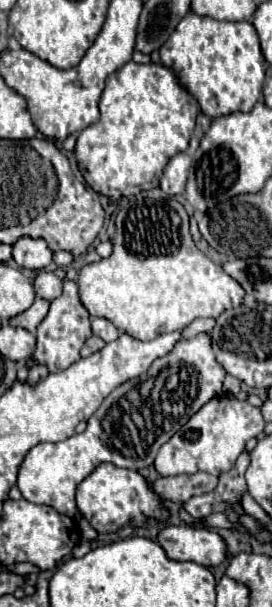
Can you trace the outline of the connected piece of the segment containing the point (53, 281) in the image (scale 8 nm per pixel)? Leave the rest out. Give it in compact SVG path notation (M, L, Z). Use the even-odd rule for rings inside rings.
M39 271L35 277L35 293L47 301L57 299L61 295L61 287L63 287L63 281L55 273Z

